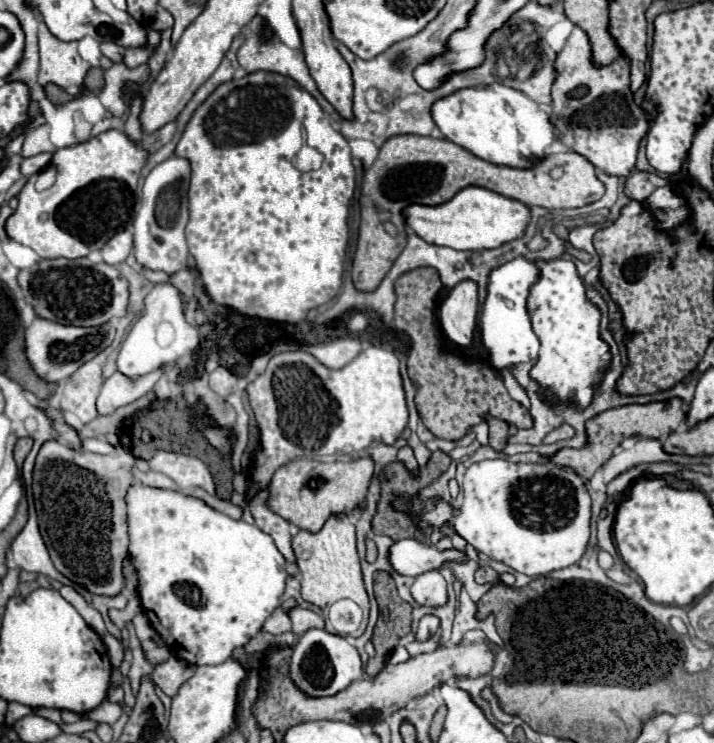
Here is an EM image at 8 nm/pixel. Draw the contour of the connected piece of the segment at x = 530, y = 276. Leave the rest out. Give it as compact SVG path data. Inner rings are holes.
M513 258L489 272L487 284L487 298L481 312L481 338L485 348L491 354L491 362L495 368L507 368L517 362L531 362L537 358L539 340L533 334L529 314L527 314L527 300L525 292L531 284L539 278L539 270L533 262L525 258Z

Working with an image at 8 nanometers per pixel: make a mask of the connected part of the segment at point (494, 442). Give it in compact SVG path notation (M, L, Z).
M483 416L483 420L489 424L489 442L491 442L491 448L501 452L503 446L507 444L509 424L505 420L499 420L499 418L493 418L493 416Z

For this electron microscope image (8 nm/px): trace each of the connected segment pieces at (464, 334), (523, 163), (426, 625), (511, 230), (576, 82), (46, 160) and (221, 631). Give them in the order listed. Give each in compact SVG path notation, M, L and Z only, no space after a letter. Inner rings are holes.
M457 284L439 308L439 324L443 334L457 346L467 348L473 342L477 326L477 284Z
M499 82L459 90L441 98L431 108L433 120L447 140L463 146L477 158L509 168L531 168L545 158L545 150L557 140L551 118L535 100Z
M427 614L427 616L421 618L419 630L417 630L415 636L417 636L417 640L427 640L437 632L437 628L439 628L439 618L433 616L433 614Z
M467 186L441 206L409 206L405 208L407 228L413 228L425 242L449 246L455 250L485 250L499 248L505 242L517 240L525 234L531 220L531 208L519 200L501 196L487 188Z
M575 28L565 48L559 52L555 60L559 76L553 84L551 118L557 126L557 134L561 136L563 144L589 158L589 162L593 162L607 174L625 178L627 196L631 200L643 202L653 194L655 188L673 182L673 178L665 180L659 174L649 172L631 174L635 170L639 144L649 130L649 118L647 112L635 104L635 96L629 88L629 64L631 60L625 54L621 54L607 66L595 66L589 36L581 28Z
M45 152L45 154L37 154L37 156L31 156L31 158L25 158L25 160L21 162L21 174L23 174L23 176L39 174L45 166L51 164L51 158L53 158L51 152Z
M137 482L137 486L133 486L133 490L129 490L127 494L127 516L129 516L129 554L131 554L131 562L135 566L137 572L137 590L139 590L139 598L141 598L141 606L145 616L149 618L151 626L157 630L157 634L165 640L165 644L169 646L169 650L193 664L193 666L201 666L201 664L221 664L225 660L231 658L233 650L239 646L245 646L265 624L265 620L281 606L283 602L283 590L285 590L285 580L287 580L287 570L285 570L285 558L283 554L277 550L273 538L269 534L265 534L261 528L257 528L255 524L247 524L243 520L233 520L209 506L205 506L205 502L185 496L181 492L173 492L173 490L157 490L157 488L149 488Z

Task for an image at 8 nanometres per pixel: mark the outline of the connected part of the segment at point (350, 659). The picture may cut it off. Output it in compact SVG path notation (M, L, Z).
M313 628L307 634L299 636L299 640L293 644L289 678L303 694L311 698L333 696L345 690L353 680L361 678L361 674L363 674L363 664L359 652L353 644L347 642L345 636Z

